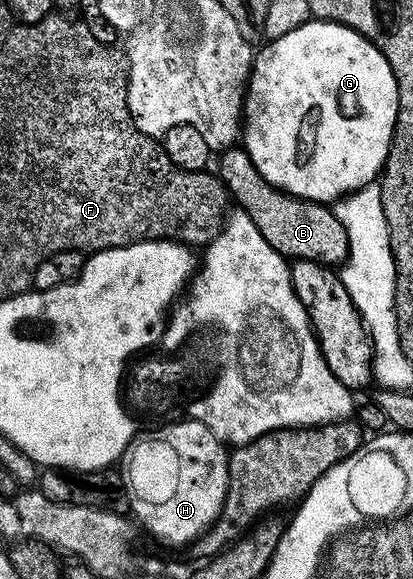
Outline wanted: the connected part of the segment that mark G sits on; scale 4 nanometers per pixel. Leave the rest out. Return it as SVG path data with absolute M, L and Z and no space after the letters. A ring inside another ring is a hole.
M319 19L307 21L302 27L282 35L282 39L268 41L265 46L261 53L259 50L255 54L252 76L248 79L242 110L242 148L250 155L254 167L258 167L262 178L268 180L273 187L291 193L295 197L321 203L335 202L341 197L348 196L355 189L361 189L363 185L373 184L379 178L384 168L384 161L388 158L388 148L396 126L396 80L394 71L382 55L382 51L378 51L378 47L374 47L362 35L358 35L358 31L333 21Z

